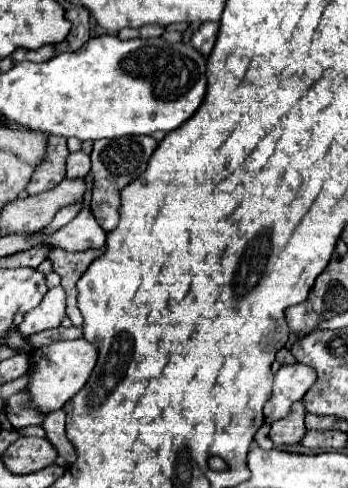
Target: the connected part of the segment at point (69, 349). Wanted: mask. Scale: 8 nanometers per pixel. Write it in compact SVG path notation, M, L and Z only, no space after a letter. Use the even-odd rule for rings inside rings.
M74 339L74 341L58 341L48 347L36 349L30 357L32 363L36 363L36 371L32 375L32 381L28 383L28 391L32 395L32 405L36 409L42 409L44 413L52 413L66 405L88 381L92 375L92 369L96 365L96 345Z

